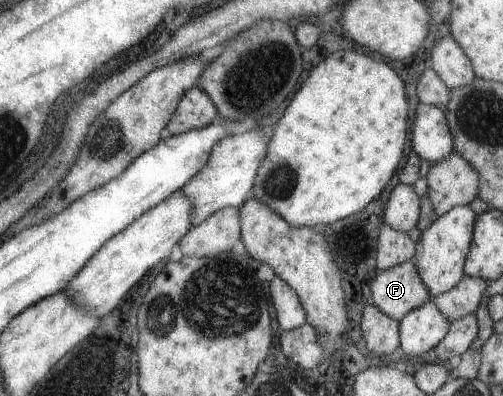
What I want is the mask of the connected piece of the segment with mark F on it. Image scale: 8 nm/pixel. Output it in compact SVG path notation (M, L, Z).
M413 260L378 272L369 288L372 304L398 322L409 311L431 300L431 294L420 279Z

